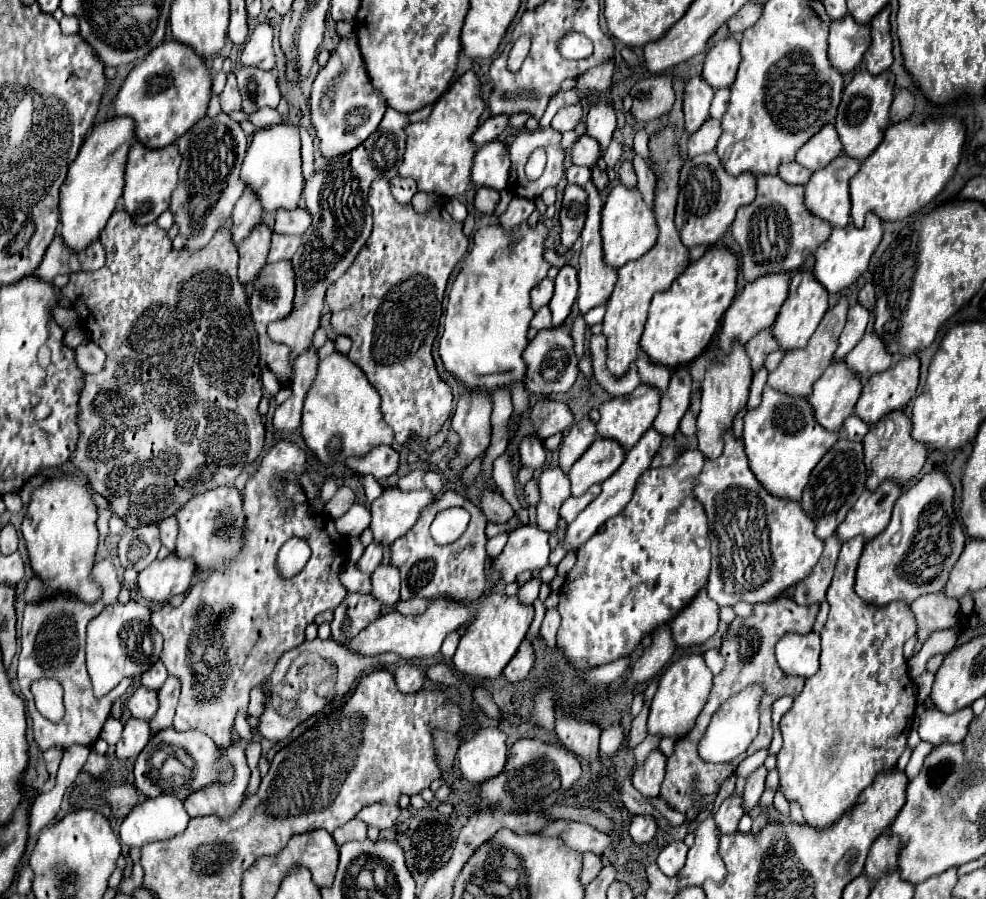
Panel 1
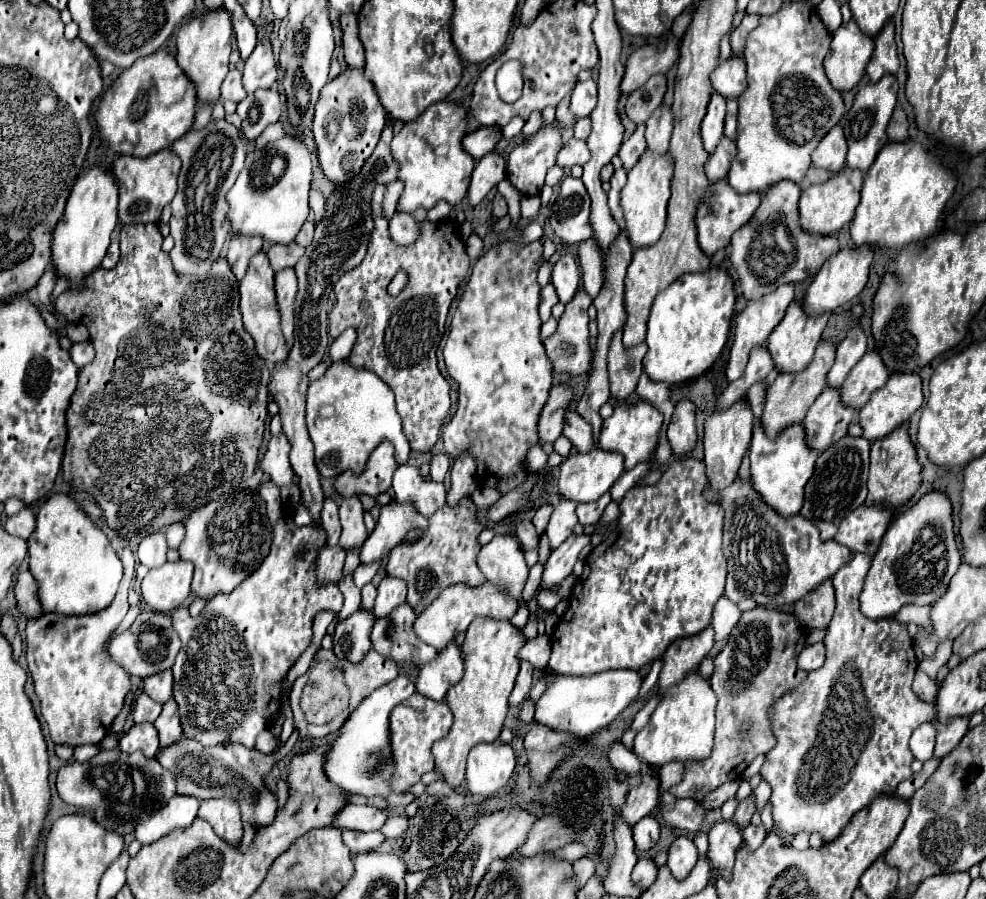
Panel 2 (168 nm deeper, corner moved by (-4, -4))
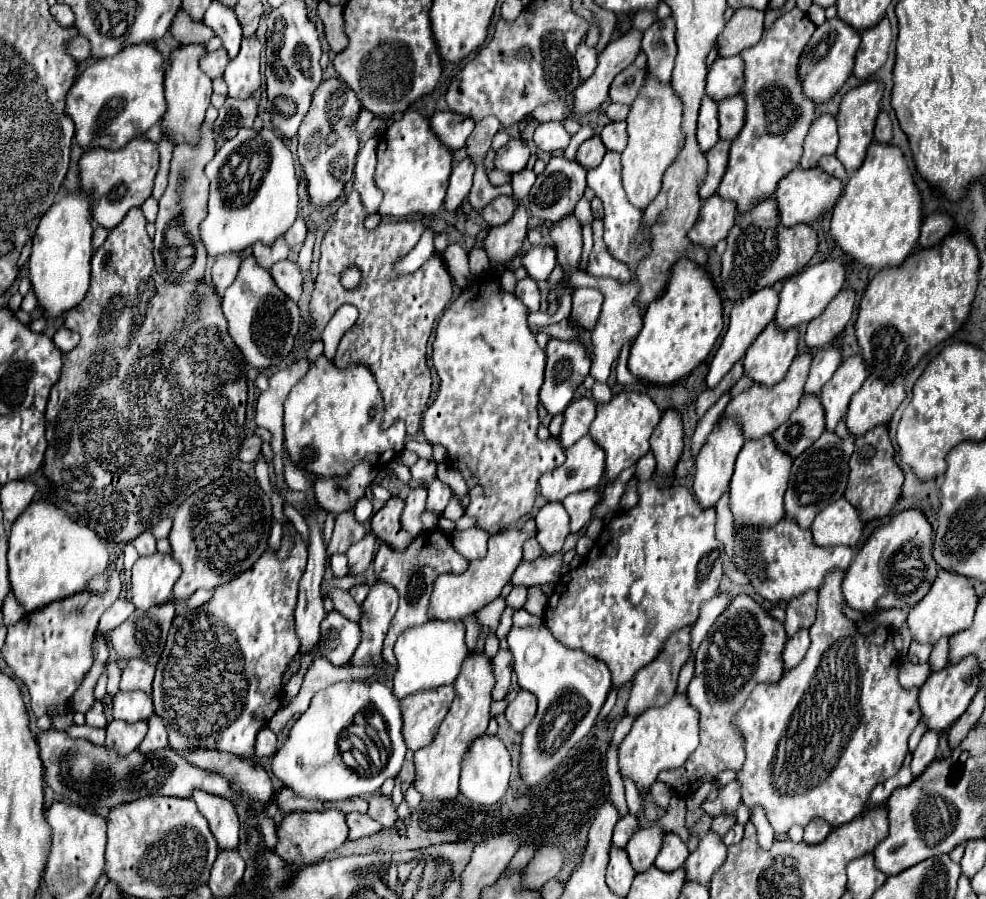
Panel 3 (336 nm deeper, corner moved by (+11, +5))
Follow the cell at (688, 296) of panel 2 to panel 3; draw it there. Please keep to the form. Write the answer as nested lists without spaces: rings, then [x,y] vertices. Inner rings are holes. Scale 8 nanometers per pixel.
[[[677,260],[665,292],[643,314],[643,330],[631,344],[629,372],[653,384],[673,384],[685,378],[715,346],[723,330],[721,312],[721,298],[705,268],[697,268],[691,260]]]

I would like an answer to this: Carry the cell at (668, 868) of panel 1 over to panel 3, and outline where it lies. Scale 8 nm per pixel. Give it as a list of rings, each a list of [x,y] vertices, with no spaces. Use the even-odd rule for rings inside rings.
[[[667,832],[665,840],[663,840],[663,846],[661,846],[661,852],[659,852],[657,860],[655,860],[655,866],[659,870],[673,872],[673,870],[677,870],[677,868],[681,868],[685,864],[687,856],[689,856],[689,850],[687,850],[685,842],[677,834]]]

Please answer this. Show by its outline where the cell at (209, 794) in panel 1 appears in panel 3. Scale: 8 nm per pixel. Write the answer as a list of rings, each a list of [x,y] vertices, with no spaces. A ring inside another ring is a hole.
[[[193,792],[191,800],[197,804],[197,810],[209,822],[213,836],[219,842],[219,848],[237,848],[239,844],[239,822],[235,808],[223,796],[213,796],[205,792]]]

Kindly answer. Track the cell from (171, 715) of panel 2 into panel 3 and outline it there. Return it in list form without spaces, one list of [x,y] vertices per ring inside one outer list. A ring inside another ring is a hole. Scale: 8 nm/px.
[[[153,714],[147,722],[149,722],[149,732],[143,738],[139,750],[141,752],[153,752],[157,748],[167,748],[169,746],[167,744],[167,730],[165,730],[165,724],[163,724],[161,716],[155,716]]]

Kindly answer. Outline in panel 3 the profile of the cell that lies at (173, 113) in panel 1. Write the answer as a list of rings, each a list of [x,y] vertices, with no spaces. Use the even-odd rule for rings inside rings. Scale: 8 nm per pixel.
[[[131,44],[123,48],[117,56],[101,58],[93,66],[87,66],[67,94],[65,112],[75,122],[75,140],[79,146],[107,148],[107,150],[125,148],[129,140],[143,136],[149,128],[159,124],[161,116],[165,116],[167,112],[167,102],[163,96],[163,56],[161,52],[151,44]]]

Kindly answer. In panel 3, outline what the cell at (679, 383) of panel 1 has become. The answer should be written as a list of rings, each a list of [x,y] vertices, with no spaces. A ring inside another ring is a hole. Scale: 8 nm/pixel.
[[[667,408],[651,436],[651,450],[657,458],[657,472],[671,474],[683,450],[683,422],[675,408]]]

